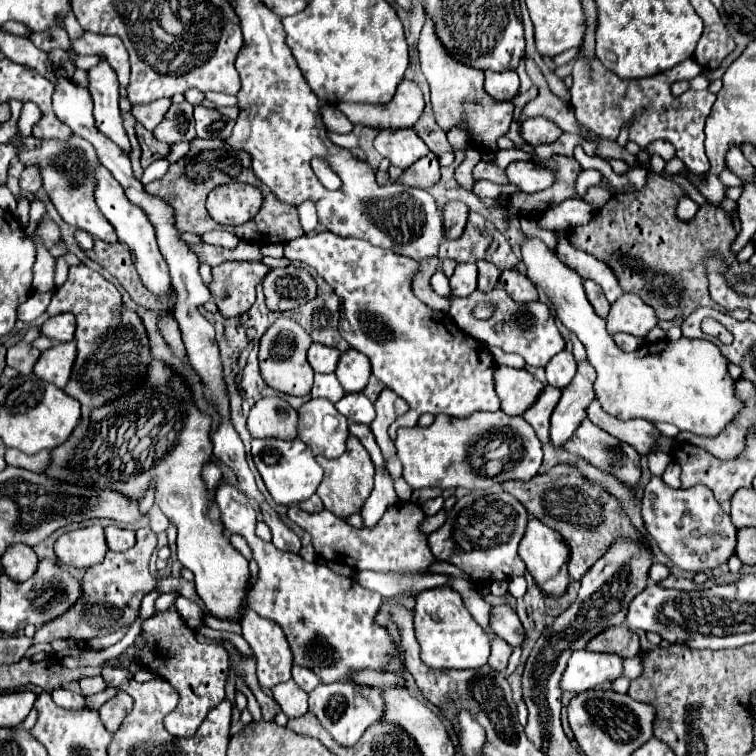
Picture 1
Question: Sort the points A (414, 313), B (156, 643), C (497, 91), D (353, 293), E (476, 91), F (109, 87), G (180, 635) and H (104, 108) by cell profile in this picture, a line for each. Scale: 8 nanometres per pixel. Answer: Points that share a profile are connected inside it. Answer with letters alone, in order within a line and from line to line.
A D
B G
C
E
F H

